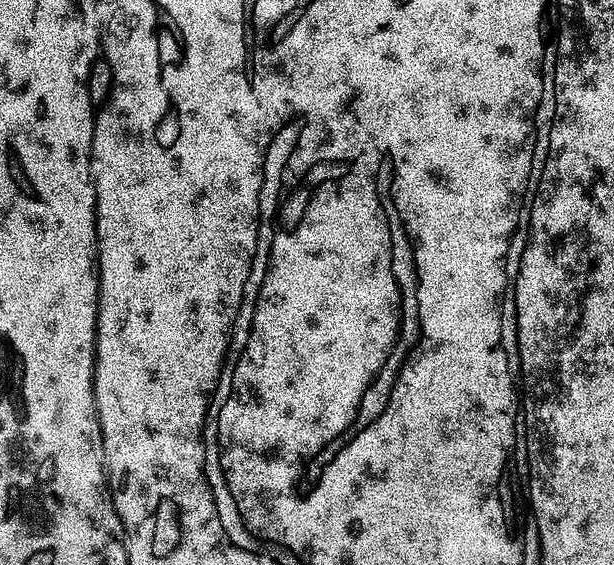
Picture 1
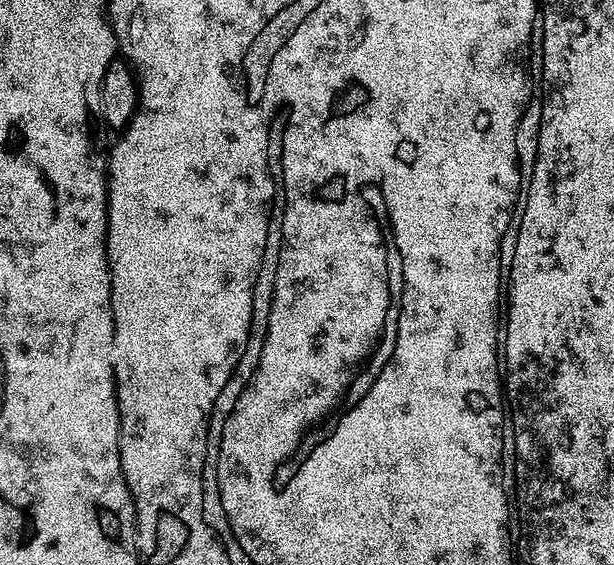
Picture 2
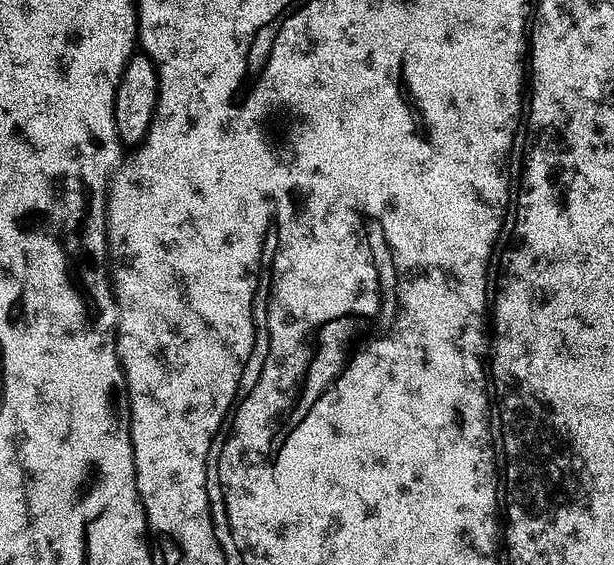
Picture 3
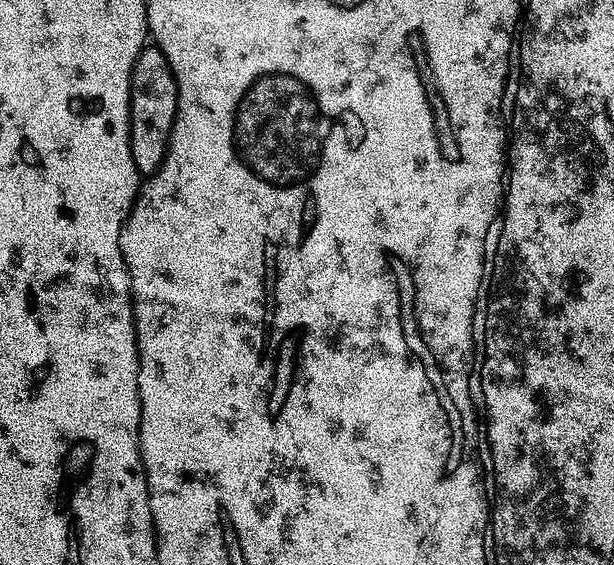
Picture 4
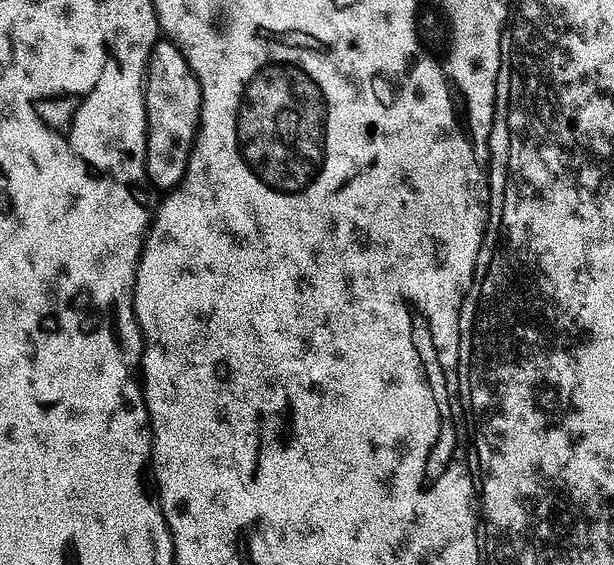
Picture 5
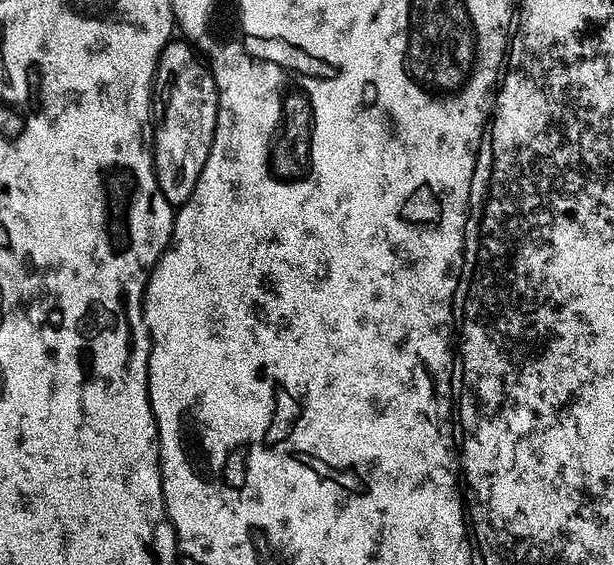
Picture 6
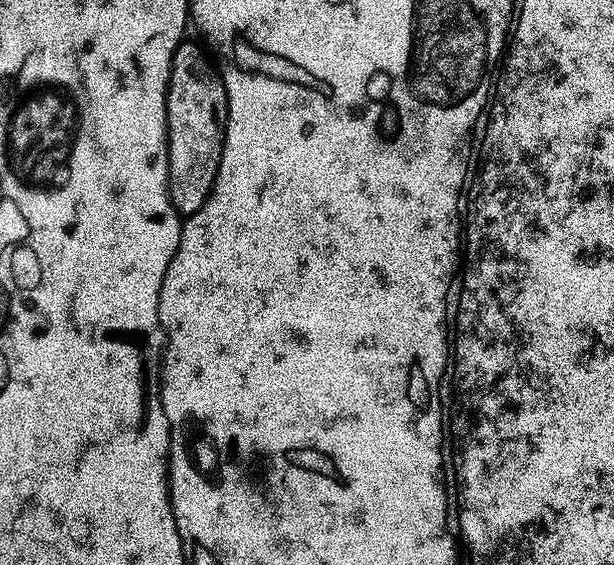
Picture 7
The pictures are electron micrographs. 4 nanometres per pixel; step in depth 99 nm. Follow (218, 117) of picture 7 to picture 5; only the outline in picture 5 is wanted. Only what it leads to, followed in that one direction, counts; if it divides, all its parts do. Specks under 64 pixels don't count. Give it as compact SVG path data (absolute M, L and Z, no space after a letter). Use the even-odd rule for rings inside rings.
M161 38L148 59L148 74L144 77L148 145L146 174L148 183L160 194L173 192L186 178L188 154L196 142L202 114L202 86L186 62L186 54L178 50L173 40Z

